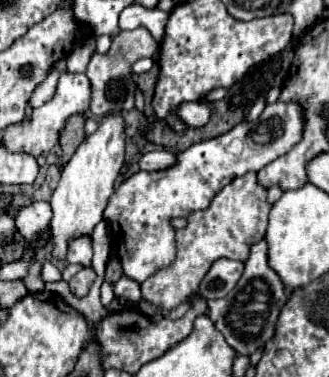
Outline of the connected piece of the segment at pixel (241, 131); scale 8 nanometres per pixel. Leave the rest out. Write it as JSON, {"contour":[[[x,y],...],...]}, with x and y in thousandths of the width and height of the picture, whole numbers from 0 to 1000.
{"contour":[[[842,268],[830,279],[812,279],[781,321],[769,321],[769,326],[739,321],[684,358],[593,379],[574,395],[538,406],[532,438],[489,448],[489,454],[459,454],[459,459],[422,454],[422,459],[386,469],[337,517],[319,570],[313,570],[325,597],[337,597],[337,645],[368,687],[380,735],[392,735],[416,751],[435,751],[447,735],[459,735],[459,724],[477,724],[483,714],[502,714],[508,703],[520,703],[520,692],[532,692],[532,650],[538,650],[532,602],[520,597],[520,586],[538,576],[568,576],[587,560],[629,554],[629,544],[641,538],[641,523],[653,523],[653,512],[666,512],[666,501],[678,501],[714,469],[745,464],[751,454],[787,454],[812,432],[866,411],[915,369],[915,358],[921,358],[915,284],[903,273],[866,279],[866,273]]]}

